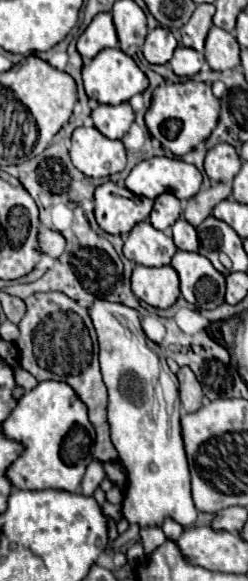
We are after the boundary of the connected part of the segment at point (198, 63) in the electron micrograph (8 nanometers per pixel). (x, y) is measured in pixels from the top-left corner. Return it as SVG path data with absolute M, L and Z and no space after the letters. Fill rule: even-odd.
M178 46L178 50L174 52L174 58L168 62L172 72L176 76L196 76L204 64L204 56L198 54L196 50L190 50L190 48L184 48L184 46Z

